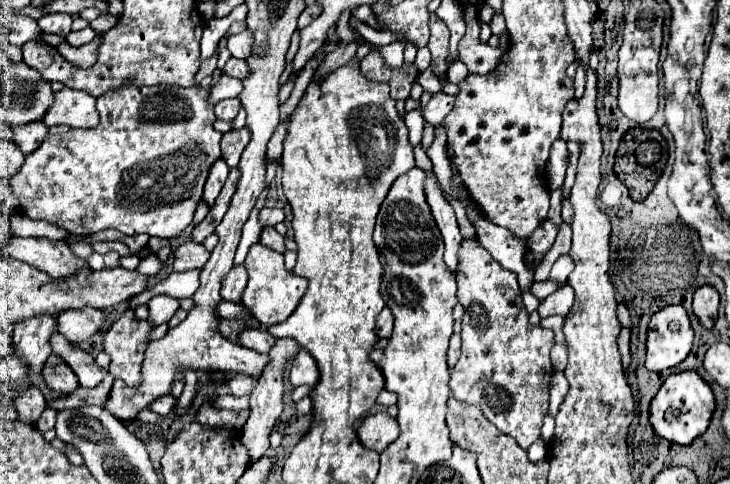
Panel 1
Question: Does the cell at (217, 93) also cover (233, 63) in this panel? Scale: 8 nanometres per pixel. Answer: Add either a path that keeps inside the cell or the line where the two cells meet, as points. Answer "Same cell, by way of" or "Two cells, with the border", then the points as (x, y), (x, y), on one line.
Two cells, with the border (223, 74), (229, 75), (230, 77), (235, 77), (236, 79), (240, 79)

